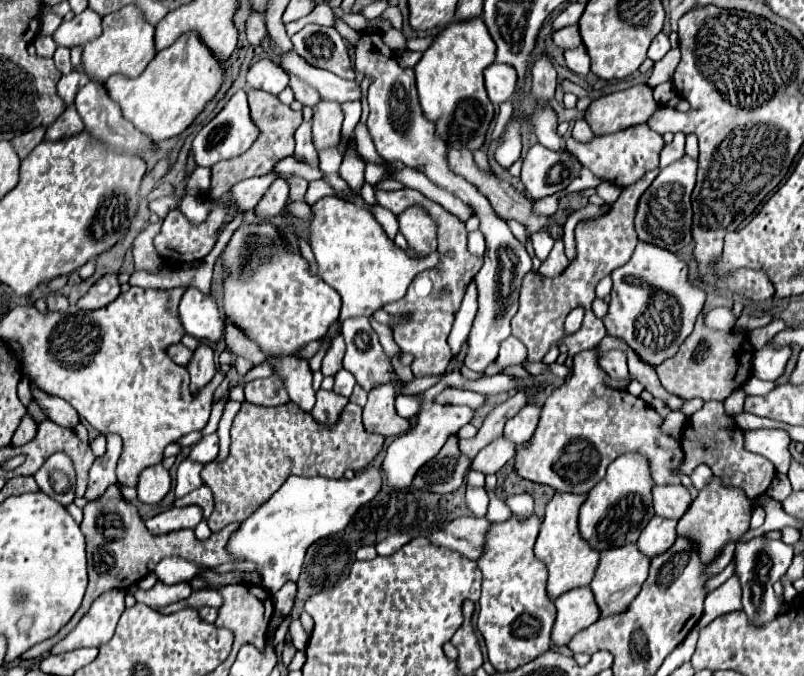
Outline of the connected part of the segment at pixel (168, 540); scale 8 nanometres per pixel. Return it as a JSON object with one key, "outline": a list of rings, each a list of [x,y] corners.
{"outline":[[[111,485],[103,497],[99,497],[99,501],[91,501],[85,505],[83,509],[85,517],[81,523],[81,531],[87,539],[87,563],[89,563],[89,587],[85,593],[85,599],[79,607],[79,611],[73,615],[73,619],[51,639],[37,643],[35,647],[31,647],[27,653],[23,653],[23,659],[37,659],[45,653],[51,651],[51,647],[63,639],[77,623],[79,619],[87,613],[87,609],[91,607],[91,603],[105,591],[109,589],[127,589],[131,587],[135,581],[139,581],[141,577],[145,577],[147,573],[151,573],[155,569],[155,565],[165,559],[165,557],[181,557],[185,561],[193,561],[201,567],[219,567],[223,563],[229,563],[231,559],[225,553],[225,545],[229,541],[229,535],[239,527],[239,523],[231,523],[227,527],[223,527],[219,533],[213,533],[209,539],[199,541],[195,537],[193,529],[179,529],[175,533],[165,533],[155,537],[153,533],[147,533],[145,521],[141,519],[137,507],[129,501],[123,499],[121,491]]]}

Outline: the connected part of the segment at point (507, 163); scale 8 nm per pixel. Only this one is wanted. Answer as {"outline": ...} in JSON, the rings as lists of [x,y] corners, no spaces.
{"outline":[[[517,111],[519,113],[519,119],[515,123],[509,125],[509,129],[505,131],[503,135],[503,143],[499,145],[497,153],[495,153],[495,159],[501,167],[509,169],[519,157],[521,157],[521,137],[519,137],[519,127],[521,127],[521,117],[523,117],[523,111]]]}

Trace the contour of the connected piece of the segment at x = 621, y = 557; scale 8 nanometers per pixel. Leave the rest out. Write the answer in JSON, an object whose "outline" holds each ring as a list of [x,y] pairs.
{"outline":[[[625,545],[601,553],[599,565],[595,569],[595,577],[589,585],[595,595],[595,603],[601,611],[601,617],[621,613],[623,609],[627,609],[627,605],[631,605],[631,601],[639,595],[643,581],[647,579],[647,569],[649,569],[649,559],[643,557],[643,553],[639,553],[635,545]]]}

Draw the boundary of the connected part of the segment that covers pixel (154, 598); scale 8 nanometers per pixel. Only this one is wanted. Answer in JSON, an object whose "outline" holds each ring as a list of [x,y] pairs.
{"outline":[[[157,581],[147,591],[137,590],[134,597],[137,601],[143,601],[151,607],[167,607],[175,601],[189,597],[189,595],[191,595],[191,585],[187,581],[181,581],[181,583],[175,583],[175,585],[165,585],[163,581]]]}

